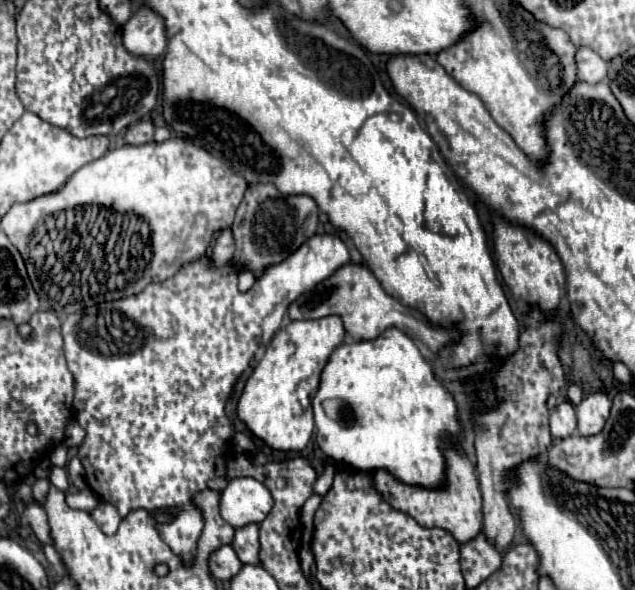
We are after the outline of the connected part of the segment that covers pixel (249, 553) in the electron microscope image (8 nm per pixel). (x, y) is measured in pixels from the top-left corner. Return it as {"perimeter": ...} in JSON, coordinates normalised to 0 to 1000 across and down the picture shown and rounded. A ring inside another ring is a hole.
{"perimeter":[[[394,886],[387,893],[369,897],[365,931],[372,934],[381,954],[406,958],[406,890]]]}

